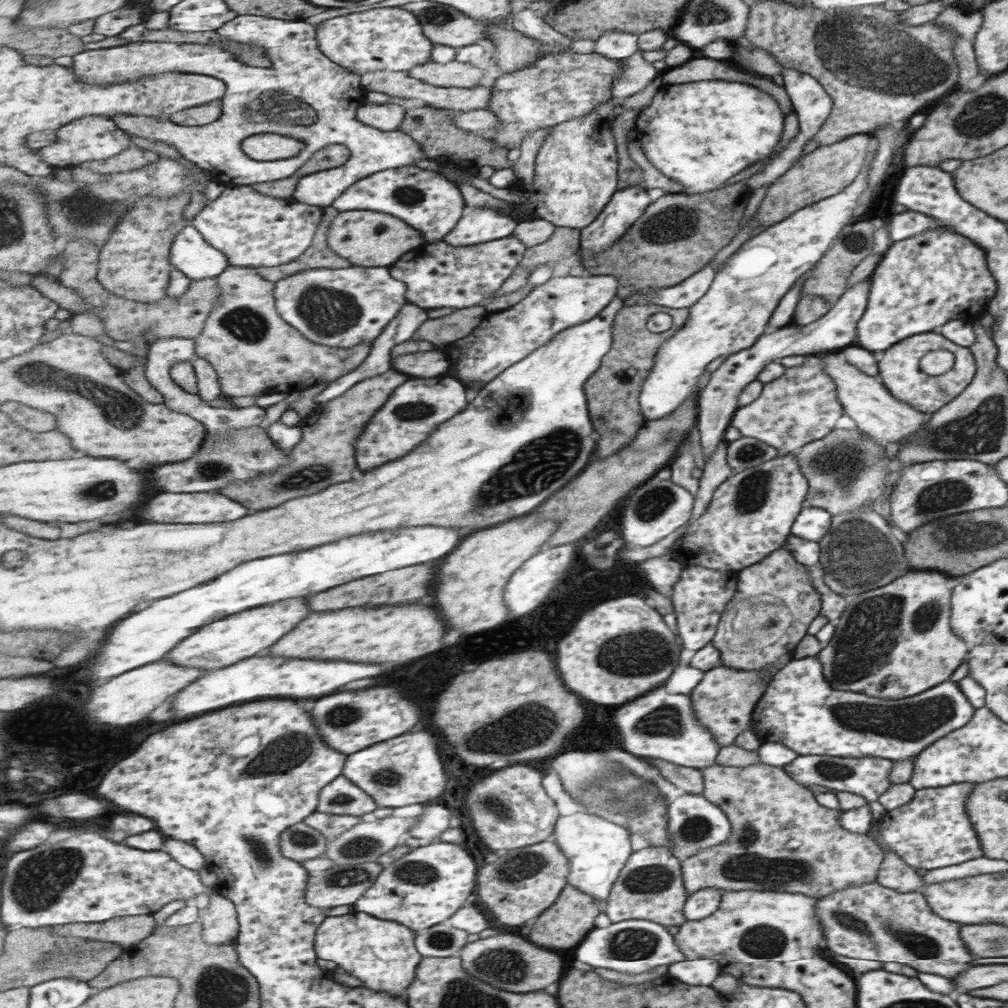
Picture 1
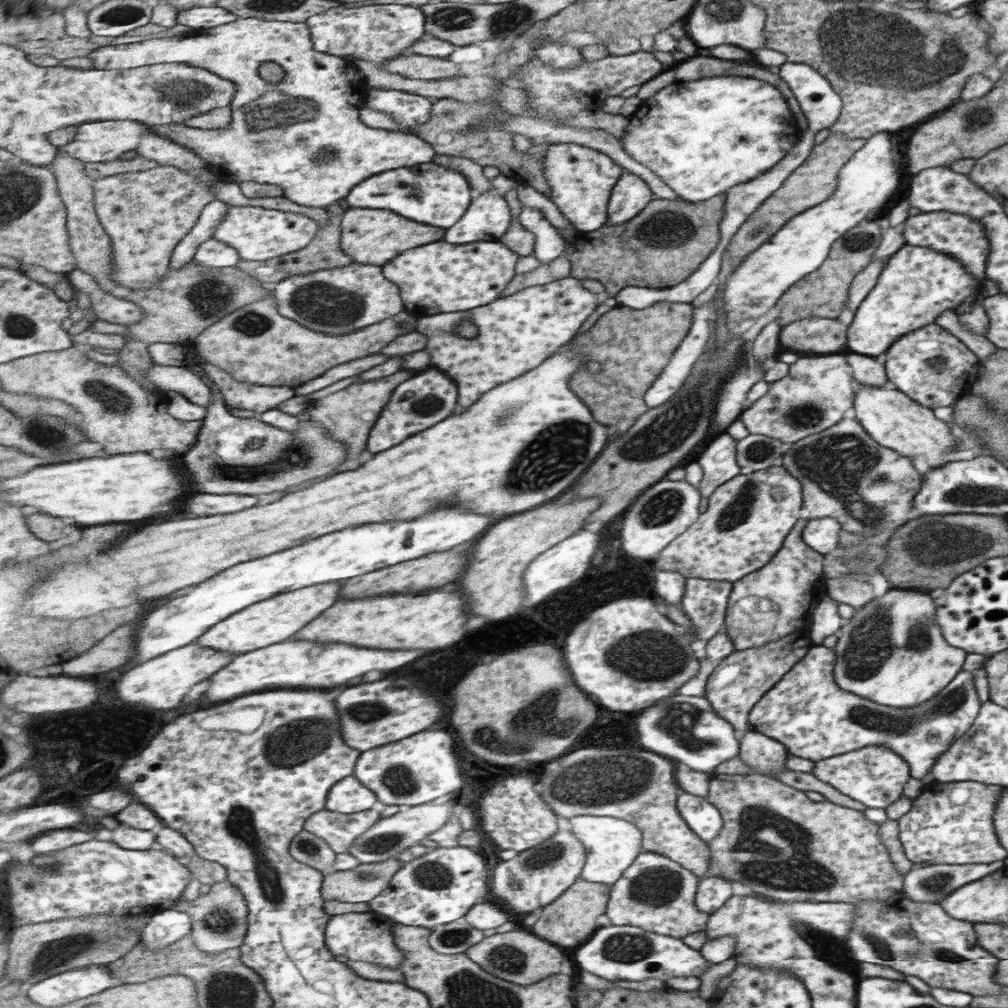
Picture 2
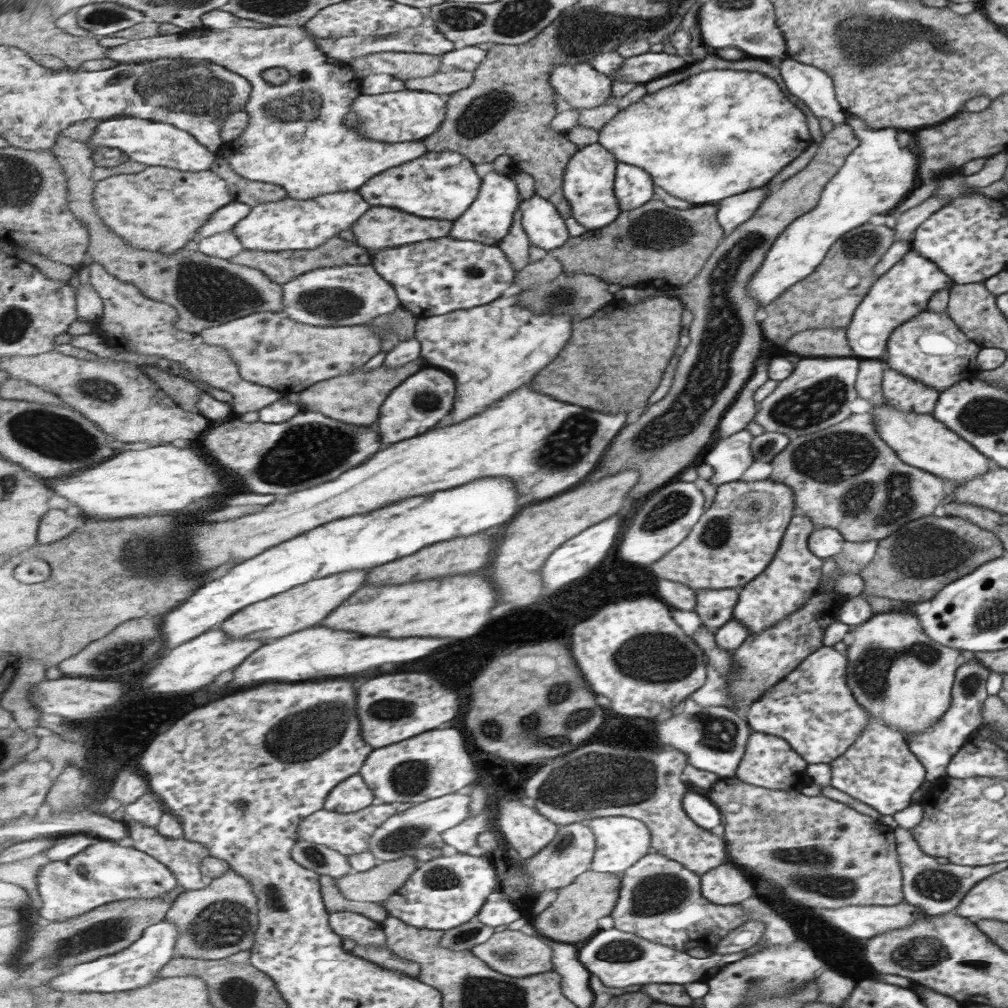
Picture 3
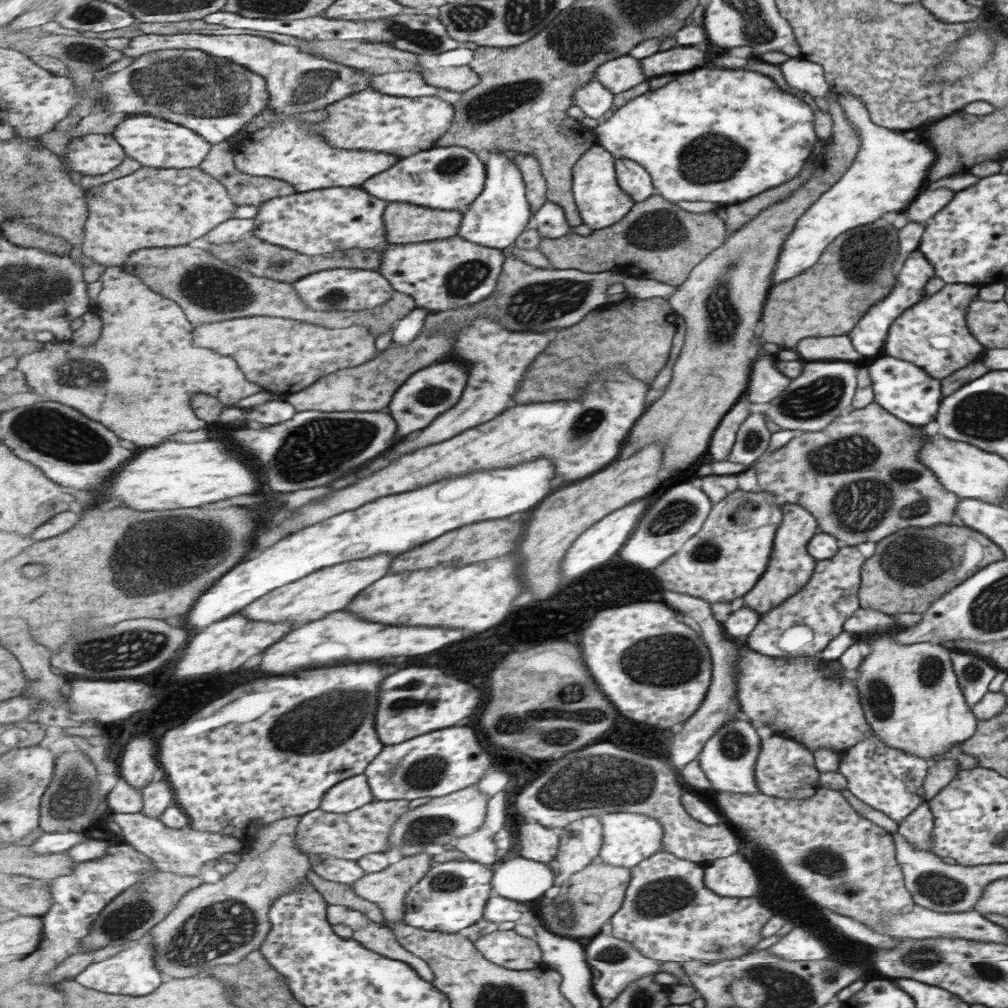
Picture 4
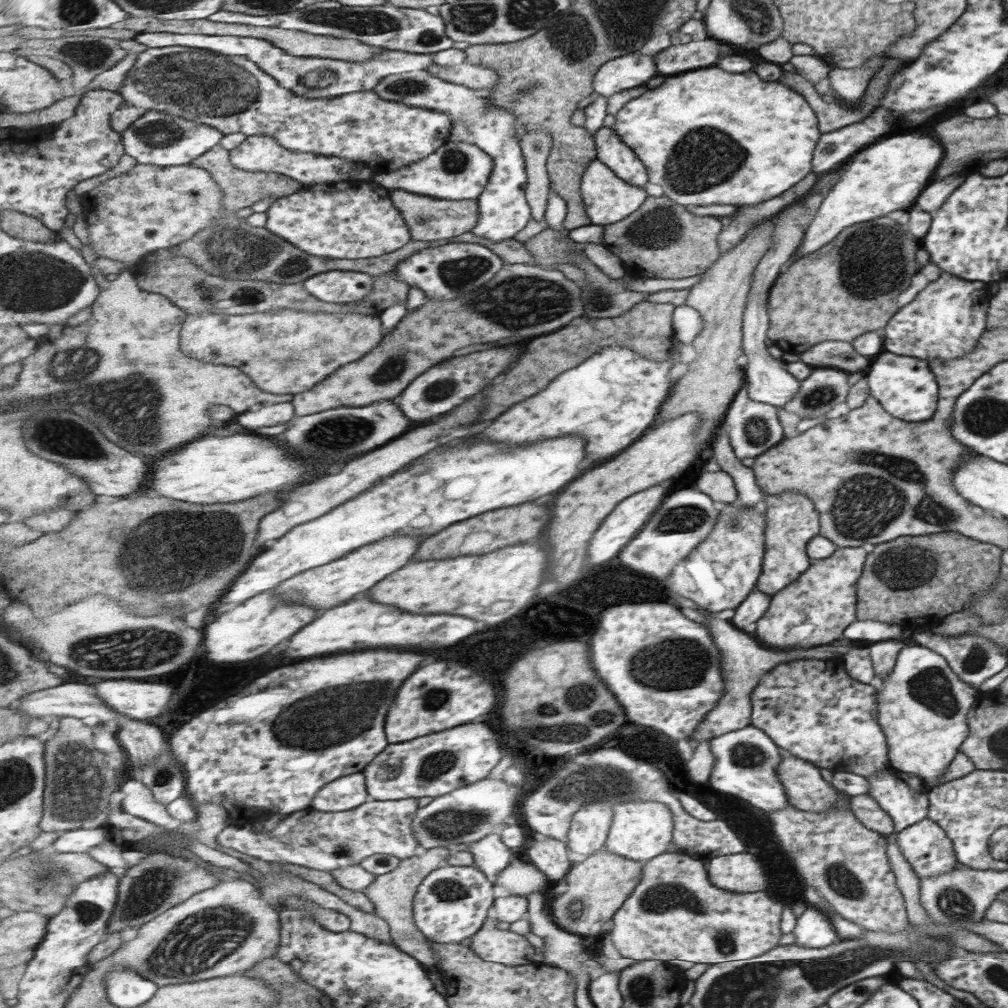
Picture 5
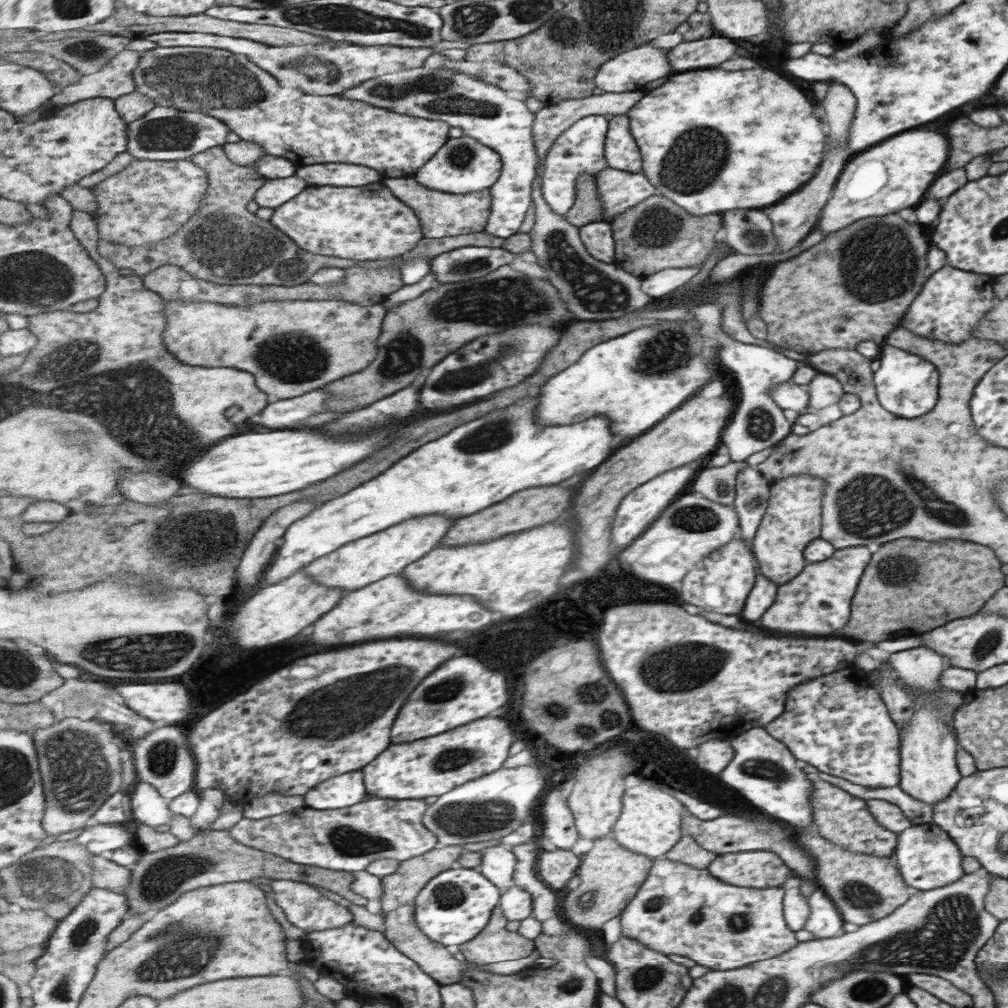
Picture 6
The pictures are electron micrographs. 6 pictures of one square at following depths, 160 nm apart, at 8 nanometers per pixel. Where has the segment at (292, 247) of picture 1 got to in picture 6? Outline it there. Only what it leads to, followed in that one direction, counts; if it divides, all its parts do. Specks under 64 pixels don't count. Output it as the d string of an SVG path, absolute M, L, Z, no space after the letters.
M381 182L365 188L309 186L276 208L270 222L309 252L347 260L396 259L411 252L425 237L413 208L395 198Z

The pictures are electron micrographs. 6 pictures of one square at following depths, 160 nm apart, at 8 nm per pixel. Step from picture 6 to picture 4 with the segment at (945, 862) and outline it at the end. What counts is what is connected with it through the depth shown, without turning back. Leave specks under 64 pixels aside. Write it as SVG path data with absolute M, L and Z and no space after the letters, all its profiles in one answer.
M927 801L912 812L907 818L898 823L896 832L908 840L909 845L921 851L929 851L932 848L932 830L935 821Z

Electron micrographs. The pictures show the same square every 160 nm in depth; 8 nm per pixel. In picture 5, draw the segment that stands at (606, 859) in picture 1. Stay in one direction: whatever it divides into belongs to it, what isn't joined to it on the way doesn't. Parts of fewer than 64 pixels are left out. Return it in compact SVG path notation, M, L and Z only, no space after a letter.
M636 800L614 803L612 831L609 833L605 850L636 860L635 862L643 866L648 860L668 850L674 822L671 809L662 802Z

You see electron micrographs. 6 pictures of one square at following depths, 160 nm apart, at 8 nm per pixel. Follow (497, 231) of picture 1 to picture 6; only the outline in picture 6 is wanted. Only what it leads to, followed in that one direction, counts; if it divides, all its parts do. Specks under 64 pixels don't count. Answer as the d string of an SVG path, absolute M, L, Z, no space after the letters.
M444 67L431 69L429 74L425 74L423 68L383 74L339 96L413 117L447 122L452 128L463 129L481 144L493 148L501 156L504 167L500 179L491 188L492 215L485 231L504 239L516 235L531 204L534 204L533 185L541 175L533 132L536 114L527 108L523 97L487 84L473 75L459 74Z

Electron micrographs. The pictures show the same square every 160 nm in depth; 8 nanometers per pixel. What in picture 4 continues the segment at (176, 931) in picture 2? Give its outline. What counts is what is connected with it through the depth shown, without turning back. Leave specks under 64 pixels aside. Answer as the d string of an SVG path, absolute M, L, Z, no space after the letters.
M152 941L148 944L138 944L108 959L91 964L74 980L93 990L125 996L145 996L155 992L163 984L162 971L157 968L155 957L156 950L152 946Z

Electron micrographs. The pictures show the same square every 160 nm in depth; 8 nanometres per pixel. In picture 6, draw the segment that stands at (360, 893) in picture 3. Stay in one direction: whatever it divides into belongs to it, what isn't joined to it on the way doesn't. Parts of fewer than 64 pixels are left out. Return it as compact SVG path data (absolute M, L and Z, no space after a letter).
M463 845L437 846L424 855L404 861L400 864L397 872L382 879L384 896L382 897L381 904L386 919L386 936L401 952L416 960L417 964L420 964L420 967L429 973L429 976L437 980L441 986L461 983L468 966L470 966L470 962L467 960L457 960L449 952L447 946L430 940L420 929L416 919L416 898L424 890L424 887L428 886L430 880L433 880L433 878L442 872L454 869L463 852L465 852Z

